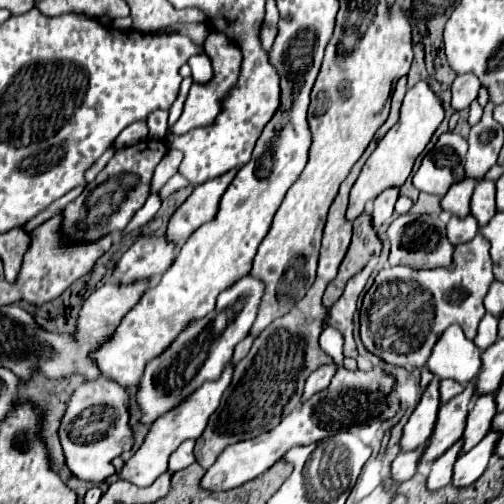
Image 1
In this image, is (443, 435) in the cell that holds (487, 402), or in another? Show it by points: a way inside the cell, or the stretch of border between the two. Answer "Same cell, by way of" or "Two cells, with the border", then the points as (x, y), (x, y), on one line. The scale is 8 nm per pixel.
Two cells, with the border (463, 439), (464, 430), (466, 429), (467, 424), (467, 417), (470, 411), (470, 406), (472, 406), (472, 402), (474, 402), (478, 394)

